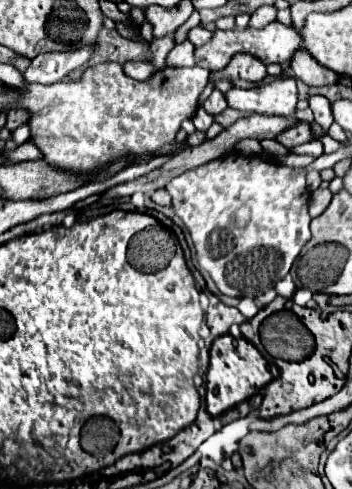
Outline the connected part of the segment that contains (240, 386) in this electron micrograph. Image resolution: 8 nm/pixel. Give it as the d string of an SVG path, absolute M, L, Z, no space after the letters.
M230 334L220 336L212 342L210 348L210 366L208 366L208 384L206 384L206 406L212 416L218 416L236 404L258 394L270 380L278 376L278 368L260 354L260 350L246 338L234 338Z

